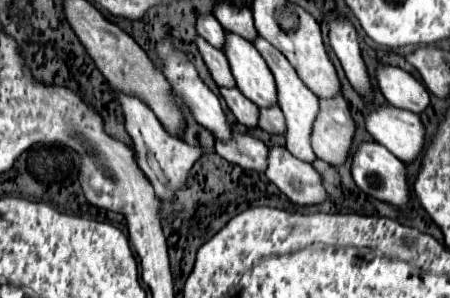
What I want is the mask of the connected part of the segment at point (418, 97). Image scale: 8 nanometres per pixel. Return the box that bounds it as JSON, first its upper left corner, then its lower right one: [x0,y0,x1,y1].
[374,65,430,113]

